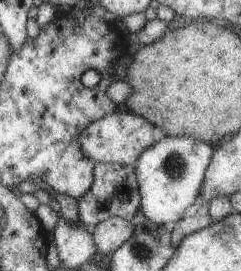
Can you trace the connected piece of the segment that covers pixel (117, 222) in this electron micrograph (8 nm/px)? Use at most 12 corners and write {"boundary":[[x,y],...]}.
{"boundary":[[113,216],[95,226],[98,253],[109,255],[133,235],[130,220]]}

